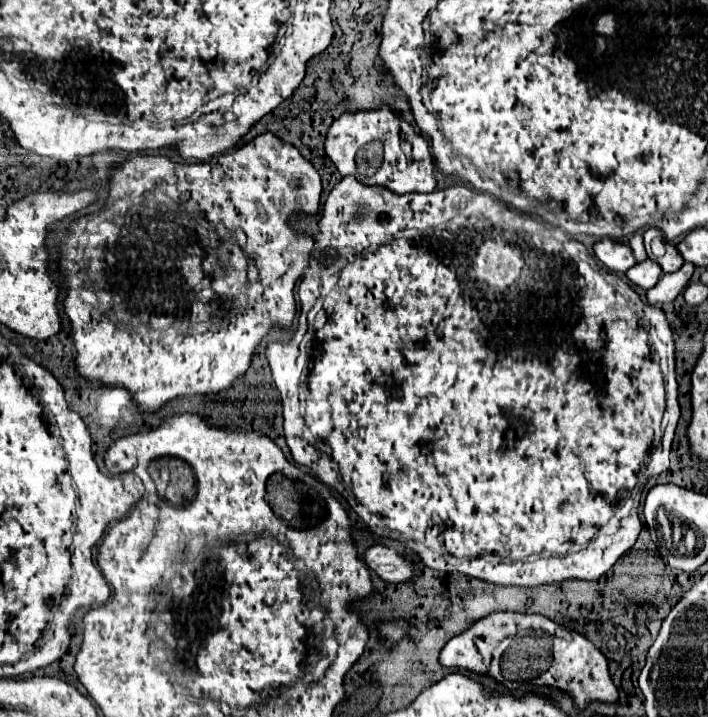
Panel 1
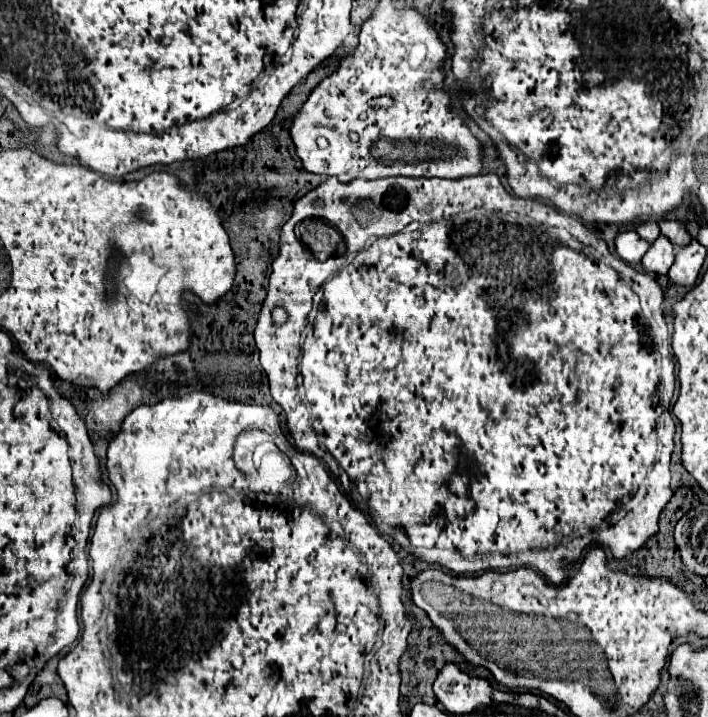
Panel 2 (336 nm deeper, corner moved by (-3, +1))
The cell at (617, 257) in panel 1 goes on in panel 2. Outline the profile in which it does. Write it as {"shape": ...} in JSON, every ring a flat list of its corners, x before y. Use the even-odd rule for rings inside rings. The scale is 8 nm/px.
{"shape":[[633,229,631,231,623,231,617,239,615,239,615,247,617,247,617,255,631,263,631,265,637,265,641,263,643,255,647,253,649,249,649,243,645,239,641,239]]}

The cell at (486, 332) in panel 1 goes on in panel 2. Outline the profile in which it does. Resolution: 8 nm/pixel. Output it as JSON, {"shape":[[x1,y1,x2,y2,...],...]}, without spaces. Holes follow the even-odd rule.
{"shape":[[487,173,487,175,475,175,475,177,465,177,465,179,457,179,457,181,449,181,449,179,411,179,411,177,387,177,387,178,384,178,384,179,375,179,375,180,365,180,365,179,355,179,355,181,353,181,353,183,347,183,347,185,343,185,343,183,341,183,341,181,337,181,337,179,335,179,335,177,329,177,329,179,327,179,327,181,325,181,325,183,321,183,321,185,319,185,319,187,315,187,315,189,311,189,311,191,309,191,309,193,305,193,305,195,303,195,303,197,301,197,301,199,299,199,299,201,297,201,297,203,295,203,295,209,293,209,293,215,291,215,291,219,289,219,289,221,287,221,287,223,285,223,285,225,283,225,283,229,281,229,281,243,279,243,279,255,277,255,277,259,275,259,275,261,273,261,273,273,271,273,271,277,269,277,269,289,267,289,267,297,265,297,265,301,263,301,263,307,261,307,261,311,259,311,259,319,257,319,257,325,255,325,255,331,254,331,254,338,255,338,255,342,256,342,256,347,257,347,257,349,258,349,258,350,259,350,259,360,260,360,260,364,261,364,261,367,263,367,263,371,265,371,265,373,267,373,267,379,269,379,269,387,271,387,271,397,273,397,273,399,275,399,275,401,277,401,277,403,279,403,279,405,281,405,281,407,283,407,283,409,285,409,285,415,287,415,287,425,289,425,289,431,291,431,291,433,293,433,293,437,295,437,295,443,297,443,297,449,301,449,301,451,309,451,309,453,313,453,313,455,317,455,317,457,319,457,319,459,323,459,323,461,325,461,325,463,331,463,331,455,333,455,333,457,335,457,335,459,337,459,337,463,339,463,339,465,341,465,341,467,343,467,343,471,347,471,347,475,349,475,349,479,353,479,353,483,355,483,355,485,357,485,357,489,359,489,359,493,361,493,361,495,363,495,363,499,367,499,367,505,369,505,369,507,373,507,373,509,375,509,375,511,377,511,377,513,379,513,379,517,381,517,381,521,383,521,383,523,387,523,387,525,389,525,389,527,391,527,391,529,395,529,395,531,401,531,401,533,403,533,403,535,405,535,405,537,407,537,407,541,409,541,409,545,403,545,403,547,405,547,405,551,407,551,407,553,411,553,411,555,417,555,417,557,419,557,419,559,425,559,425,561,429,561,429,563,439,563,439,565,443,565,443,567,447,567,447,569,449,569,449,571,453,571,453,573,457,573,457,575,461,575,461,573,479,573,479,571,495,571,495,569,517,569,517,567,531,567,531,569,535,569,535,571,539,571,539,573,543,573,543,575,545,575,545,577,547,577,547,579,549,579,549,581,551,581,551,583,553,583,553,585,557,585,557,583,561,583,561,579,565,579,565,577,567,577,567,575,569,575,569,569,571,569,571,565,573,565,573,563,575,563,575,561,577,561,577,559,579,559,579,557,581,557,581,553,583,553,583,549,587,549,587,547,589,547,589,545,591,545,591,543,595,543,595,541,599,541,599,533,607,533,607,535,611,535,611,553,613,553,613,557,615,557,615,559,623,559,623,557,625,557,625,555,629,555,629,553,633,553,633,551,637,551,637,549,639,549,639,547,641,547,641,545,643,545,643,543,645,543,645,541,647,541,647,539,649,539,649,537,651,537,651,535,655,535,655,531,657,531,657,519,659,519,659,513,661,513,661,509,663,509,663,507,665,507,665,505,667,505,667,501,669,501,669,499,671,499,671,495,673,495,673,491,671,491,671,487,669,487,669,481,671,481,671,473,669,473,669,461,671,461,671,453,673,453,673,435,675,435,675,423,673,423,673,417,671,417,671,411,669,411,669,407,671,407,671,397,673,397,673,389,675,389,675,377,673,377,673,357,671,357,671,333,669,333,669,327,668,327,668,325,667,325,667,322,666,322,666,319,665,319,665,316,664,316,664,313,661,313,661,303,663,303,663,291,661,291,661,287,659,287,659,285,657,285,657,281,656,281,656,278,655,278,655,276,653,276,653,277,652,277,652,275,651,275,651,274,649,274,649,273,645,273,645,272,644,272,644,273,640,273,640,272,638,272,638,271,636,271,636,270,635,270,635,269,633,269,633,268,632,268,632,269,631,269,631,267,629,267,629,265,627,265,627,263,625,263,625,261,621,261,621,259,617,259,617,257,613,257,613,255,609,255,609,249,607,249,607,243,605,243,605,241,603,241,603,239,601,239,601,237,599,237,599,235,597,235,597,233,595,233,595,231,591,231,591,229,589,229,589,227,585,227,585,225,583,225,583,223,581,223,581,221,579,221,579,219,577,219,577,217,573,217,573,215,567,215,567,213,563,213,563,211,559,211,559,209,555,209,555,207,551,207,551,205,545,205,545,203,541,203,541,201,535,201,535,199,529,199,529,213,527,213,527,199,521,199,521,197,515,197,515,195,513,195,513,197,511,197,511,195,509,195,509,193,507,193,507,191,505,191,505,187,503,187,503,185,501,185,501,181,499,181,499,177,497,177,497,175,495,175,495,173],[307,219,317,219,317,221,321,221,321,225,323,225,323,227,329,227,329,229,331,229,331,227,337,227,337,233,339,233,339,241,337,241,337,239,335,239,335,231,333,231,333,229,331,229,331,231,329,231,329,233,331,233,331,235,329,235,329,237,327,237,327,239,331,239,331,241,327,241,327,243,329,243,329,247,327,247,327,253,329,253,329,255,327,255,327,257,323,257,323,259,321,259,321,257,319,257,319,255,317,255,317,251,313,251,313,249,311,249,311,247,309,247,309,245,307,245,307,243,303,243,303,241,301,241,301,239,299,239,299,237,297,237,297,235,295,235,295,227,297,227,297,225,307,225],[369,225,379,225,379,235,387,235,387,233,391,233,391,227,393,227,393,231,401,231,401,233,395,233,395,235,389,235,389,237,377,237,377,235,371,235,371,237,369,237,369,239,367,239,367,241,365,241,365,245,363,245,363,239,365,239,365,235,367,235,367,231,365,231,365,229,369,229],[275,307,283,307,283,309,285,309,285,311,287,311,287,321,285,321,285,323,283,323,283,325,275,325,275,323,273,323,273,319,271,319,271,311,273,311,273,309,275,309],[307,323,309,323,309,325,311,325,311,329,309,329,309,333,307,333,307,337,305,337,305,341,303,341,303,351,301,351,301,361,299,361,299,339,301,339,301,331,303,331,303,329,305,329,305,325,307,325],[299,373,301,373,301,375,303,375,303,385,305,385,305,397,307,397,307,399,301,399,301,397,299,397,299,391,297,391,297,375,299,375],[461,537,463,537,463,539,473,539,473,545,469,545,469,553,467,553,467,547,465,547,465,553,461,553,461,545,457,545,457,543,455,543,455,539,461,539]]}

